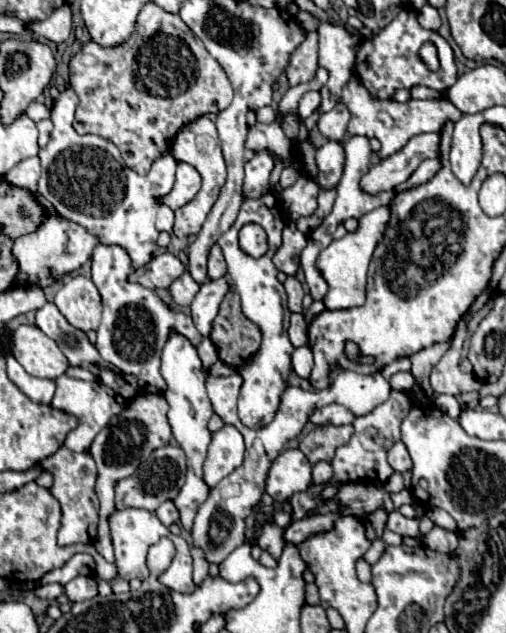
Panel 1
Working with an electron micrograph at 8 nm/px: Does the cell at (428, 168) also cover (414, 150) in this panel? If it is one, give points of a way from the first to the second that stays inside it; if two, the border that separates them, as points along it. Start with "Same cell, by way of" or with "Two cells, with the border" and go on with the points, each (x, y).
Two cells, with the border (394, 189), (398, 184), (405, 182), (424, 160), (439, 159)

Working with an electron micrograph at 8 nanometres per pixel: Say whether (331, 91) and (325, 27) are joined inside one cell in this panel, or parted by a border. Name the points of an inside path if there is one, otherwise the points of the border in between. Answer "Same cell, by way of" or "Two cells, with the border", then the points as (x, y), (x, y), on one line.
Same cell, by way of (335, 85)

